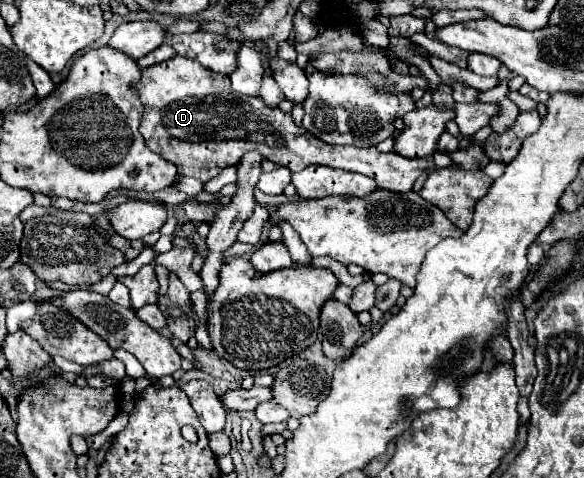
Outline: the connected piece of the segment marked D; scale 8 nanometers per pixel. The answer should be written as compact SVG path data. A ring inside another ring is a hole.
M175 56L145 68L137 92L145 108L139 132L149 150L173 162L179 176L193 176L201 182L209 182L223 168L235 166L249 150L261 152L267 160L291 172L299 172L311 164L359 172L373 178L379 188L391 192L409 192L421 174L435 170L427 158L407 160L395 152L383 154L377 148L325 144L305 128L297 128L289 114L279 108L267 108L259 96L237 96L227 76L209 72L189 58Z

